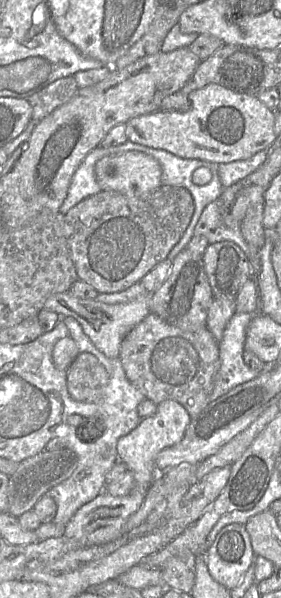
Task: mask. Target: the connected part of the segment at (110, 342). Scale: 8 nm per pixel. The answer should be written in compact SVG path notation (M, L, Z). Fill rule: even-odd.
M65 291L49 296L43 307L58 313L61 317L75 318L98 350L108 358L117 358L124 337L150 313L149 295L138 297L128 303L106 304L95 299L81 299L71 291Z

